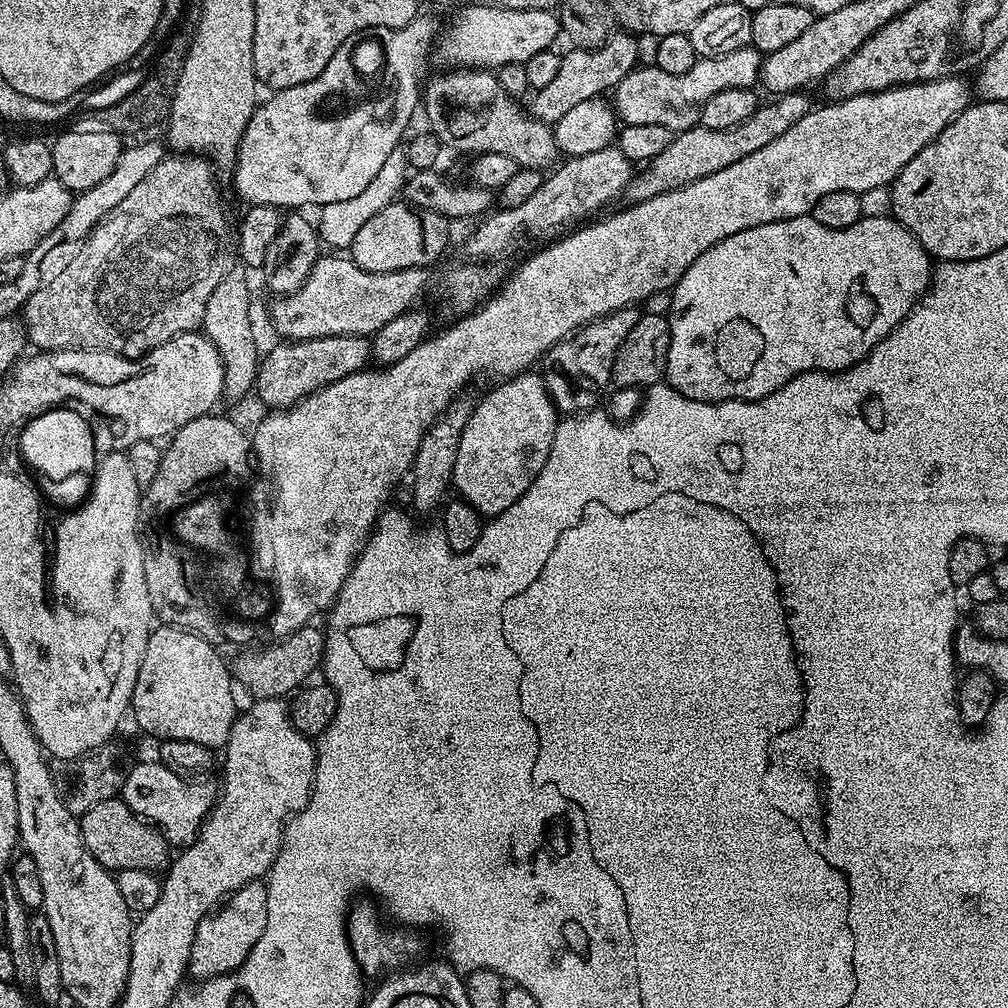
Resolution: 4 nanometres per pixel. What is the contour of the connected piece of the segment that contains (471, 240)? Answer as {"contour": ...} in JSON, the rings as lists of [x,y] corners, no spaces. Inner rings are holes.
{"contour":[[[615,146],[594,150],[594,154],[573,156],[563,162],[564,165],[561,163],[555,171],[545,175],[542,186],[538,186],[538,190],[534,190],[534,195],[528,201],[522,202],[522,206],[500,208],[485,215],[464,244],[464,252],[468,255],[465,257],[484,262],[489,258],[496,258],[492,256],[502,255],[523,232],[528,236],[551,237],[569,226],[579,225],[595,217],[599,213],[596,211],[606,207],[611,200],[623,197],[628,184],[634,179],[633,161],[628,160],[626,154],[622,154]]]}

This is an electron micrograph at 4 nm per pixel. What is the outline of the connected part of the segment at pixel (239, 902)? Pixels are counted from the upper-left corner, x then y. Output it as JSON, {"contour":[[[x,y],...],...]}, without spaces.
{"contour":[[[253,882],[232,893],[219,908],[205,916],[194,934],[188,959],[188,972],[196,975],[195,979],[200,982],[235,973],[246,962],[250,950],[254,950],[254,942],[262,938],[262,930],[266,930],[266,887],[263,883]]]}

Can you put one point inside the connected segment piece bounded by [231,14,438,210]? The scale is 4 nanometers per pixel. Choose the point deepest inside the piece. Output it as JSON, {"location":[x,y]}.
{"location":[291,154]}

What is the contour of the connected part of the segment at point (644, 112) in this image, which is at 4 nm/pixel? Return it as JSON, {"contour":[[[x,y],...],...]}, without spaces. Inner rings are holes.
{"contour":[[[749,46],[738,50],[730,50],[730,54],[698,58],[694,62],[694,66],[690,66],[690,70],[686,70],[686,74],[666,74],[666,70],[658,70],[655,66],[648,66],[648,68],[637,66],[633,72],[626,74],[626,78],[622,78],[622,82],[616,84],[614,89],[614,97],[616,96],[614,111],[624,124],[666,126],[673,134],[685,132],[687,128],[695,128],[699,125],[702,104],[706,103],[710,98],[714,98],[714,94],[718,94],[718,90],[755,89],[760,78],[761,65],[762,53],[757,48]]]}

